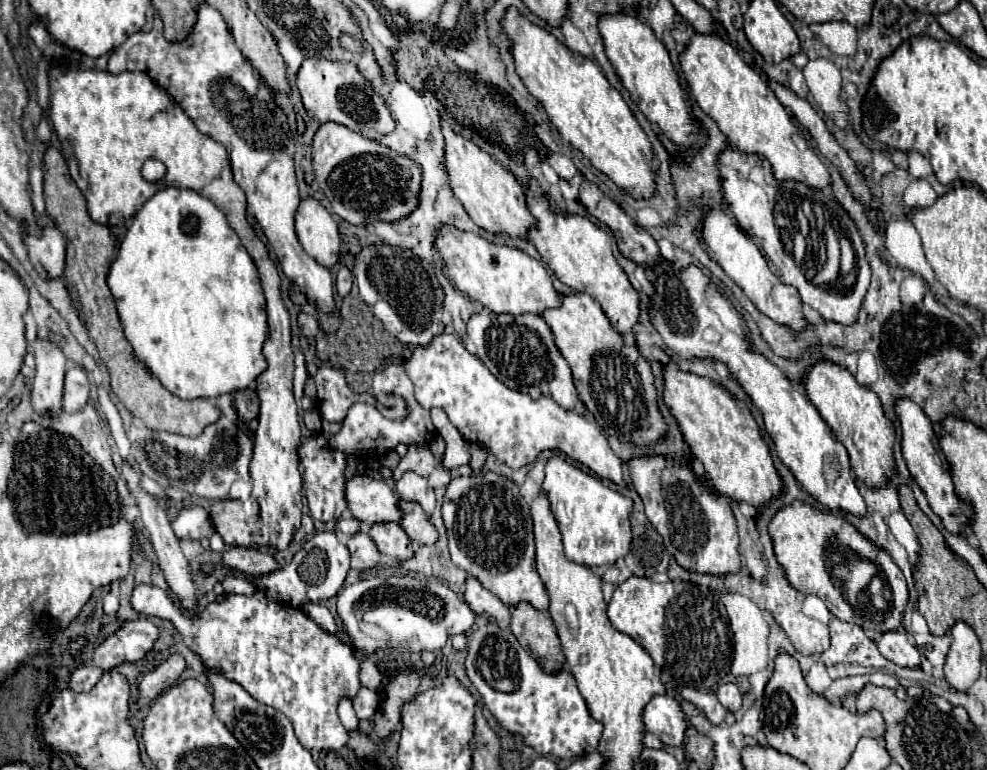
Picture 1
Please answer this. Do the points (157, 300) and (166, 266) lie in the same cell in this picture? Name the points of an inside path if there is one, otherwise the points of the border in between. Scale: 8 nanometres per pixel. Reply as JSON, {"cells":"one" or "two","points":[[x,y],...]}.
{"cells":"one","points":[[158,278]]}

